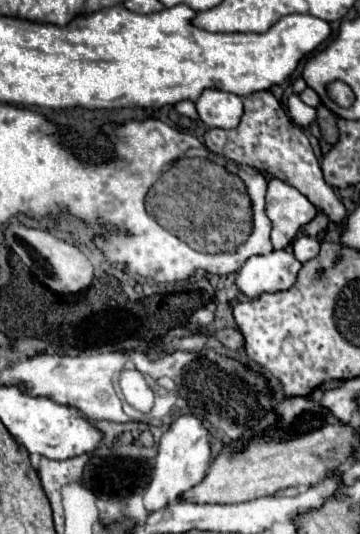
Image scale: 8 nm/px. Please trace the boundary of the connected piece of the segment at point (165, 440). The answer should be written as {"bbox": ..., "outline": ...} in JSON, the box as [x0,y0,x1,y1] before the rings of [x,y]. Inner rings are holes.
{"bbox":[144,416,210,512],"outline":[[[180,416],[170,430],[160,440],[160,450],[156,456],[156,466],[152,472],[152,480],[144,492],[144,506],[148,512],[156,512],[176,500],[196,484],[200,484],[210,466],[210,434],[202,426],[202,422],[194,416]]]}

